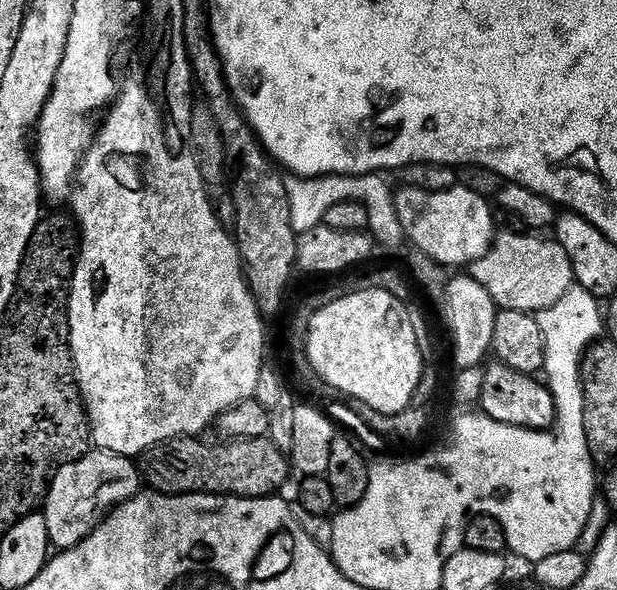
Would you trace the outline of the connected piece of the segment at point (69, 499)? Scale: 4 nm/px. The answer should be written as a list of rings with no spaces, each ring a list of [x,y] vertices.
[[[95,449],[66,467],[58,468],[45,496],[45,514],[52,548],[76,547],[82,539],[93,534],[115,508],[135,498],[140,491],[141,476],[136,460],[112,451]]]

